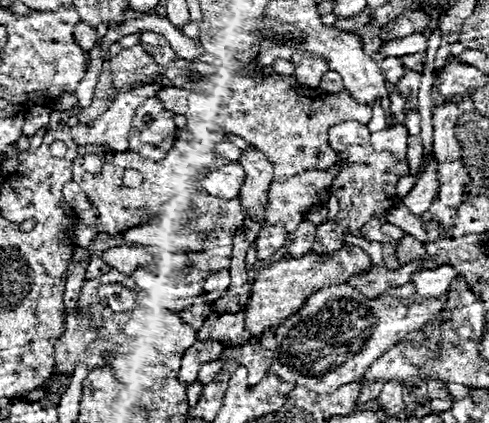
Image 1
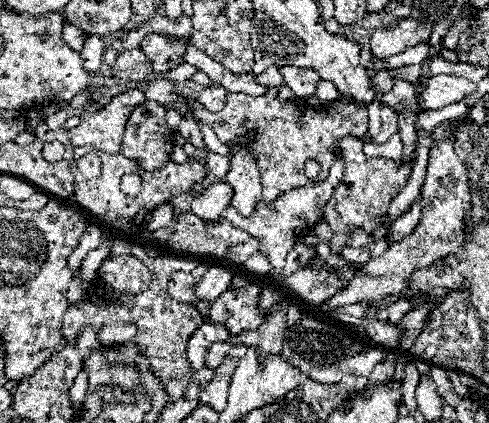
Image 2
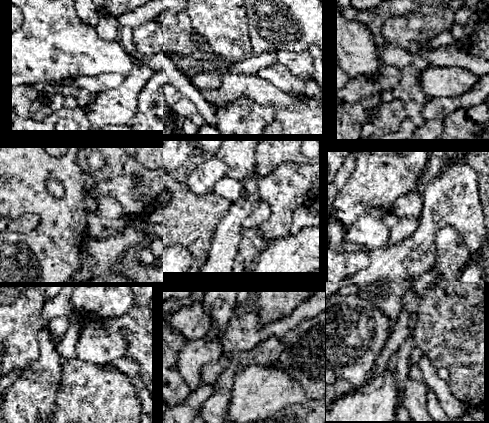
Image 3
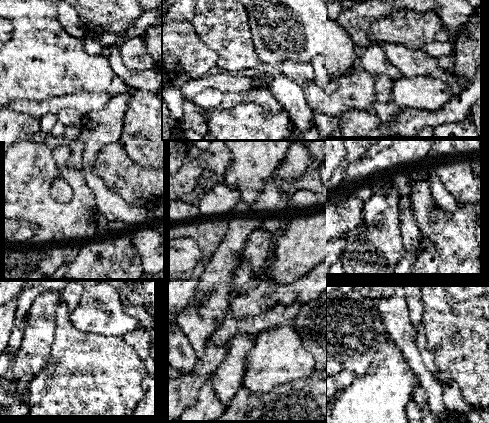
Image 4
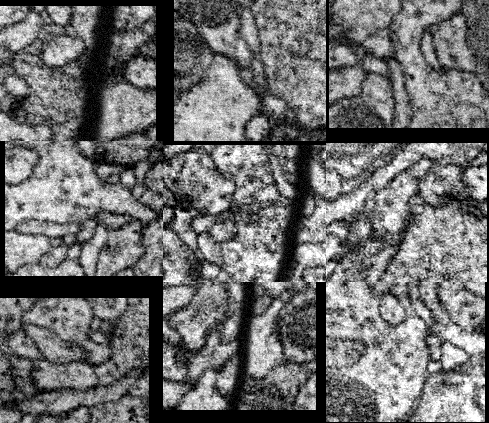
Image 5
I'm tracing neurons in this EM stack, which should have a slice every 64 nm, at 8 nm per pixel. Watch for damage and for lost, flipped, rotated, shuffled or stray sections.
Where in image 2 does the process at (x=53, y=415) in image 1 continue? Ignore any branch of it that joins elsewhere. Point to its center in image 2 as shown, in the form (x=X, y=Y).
(x=44, y=398)

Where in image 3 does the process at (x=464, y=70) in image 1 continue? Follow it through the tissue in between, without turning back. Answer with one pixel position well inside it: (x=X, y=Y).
(x=437, y=82)

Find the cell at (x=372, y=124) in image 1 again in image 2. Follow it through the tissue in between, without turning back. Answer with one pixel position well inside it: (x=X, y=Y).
(x=375, y=123)

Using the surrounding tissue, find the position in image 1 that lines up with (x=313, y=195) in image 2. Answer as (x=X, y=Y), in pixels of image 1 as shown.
(x=321, y=176)

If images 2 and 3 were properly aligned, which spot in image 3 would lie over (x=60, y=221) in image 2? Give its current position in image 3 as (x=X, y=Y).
(x=52, y=246)

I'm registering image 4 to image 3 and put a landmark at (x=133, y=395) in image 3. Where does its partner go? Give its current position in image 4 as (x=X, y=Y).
(x=133, y=369)

